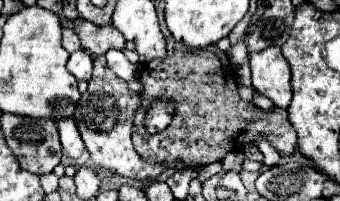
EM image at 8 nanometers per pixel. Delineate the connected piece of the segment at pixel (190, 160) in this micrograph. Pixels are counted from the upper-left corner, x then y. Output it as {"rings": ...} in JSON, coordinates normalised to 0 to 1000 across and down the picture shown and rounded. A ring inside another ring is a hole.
{"rings":[[[468,80],[468,109],[491,189],[491,289],[450,299],[415,338],[415,468],[438,498],[444,468],[497,468],[497,498],[515,517],[521,547],[509,607],[485,647],[438,667],[426,637],[421,537],[409,537],[391,637],[391,726],[426,806],[485,806],[497,836],[509,836],[521,796],[538,796],[550,836],[591,836],[603,816],[650,796],[679,746],[744,716],[756,667],[785,667],[791,706],[815,736],[826,776],[856,776],[868,756],[874,667],[844,587],[844,547],[809,537],[797,557],[774,557],[756,547],[744,517],[709,498],[709,478],[697,468],[697,418],[674,368],[668,269],[638,249],[632,219],[621,219],[615,239],[556,239],[509,189],[485,119],[485,80]]]}

